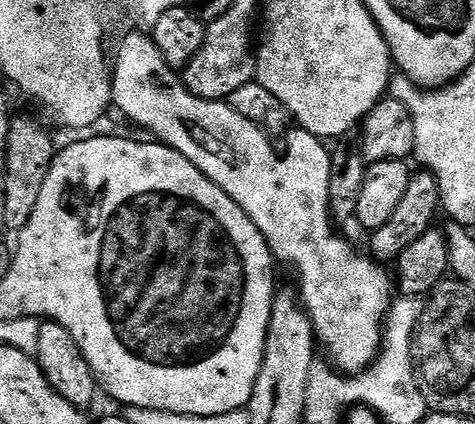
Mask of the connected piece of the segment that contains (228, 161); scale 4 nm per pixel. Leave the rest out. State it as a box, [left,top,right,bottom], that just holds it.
[112,34,395,374]

